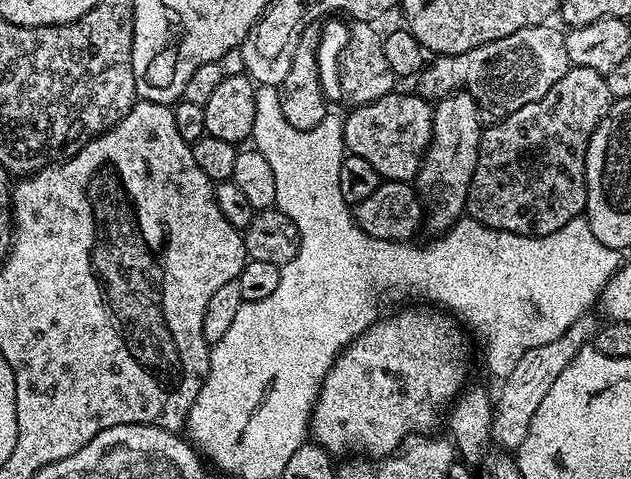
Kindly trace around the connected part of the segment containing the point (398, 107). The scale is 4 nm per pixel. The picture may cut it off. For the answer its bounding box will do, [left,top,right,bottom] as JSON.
[344,92,433,182]

